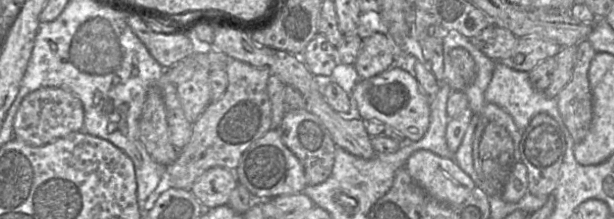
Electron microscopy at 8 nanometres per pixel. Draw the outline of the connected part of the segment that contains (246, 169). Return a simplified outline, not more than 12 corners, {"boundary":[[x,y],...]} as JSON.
{"boundary":[[272,127],[234,173],[256,199],[303,193],[303,165]]}

